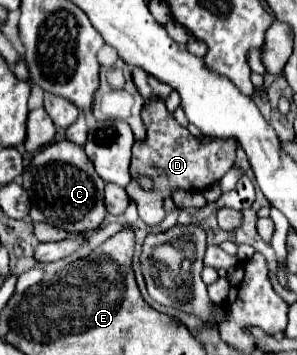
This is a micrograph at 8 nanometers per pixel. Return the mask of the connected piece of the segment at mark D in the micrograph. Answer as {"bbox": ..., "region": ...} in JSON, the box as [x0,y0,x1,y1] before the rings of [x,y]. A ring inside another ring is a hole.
{"bbox":[126,99,236,225],"region":[[[152,99],[142,109],[142,121],[146,125],[146,141],[136,143],[132,147],[132,173],[144,173],[150,175],[156,183],[154,191],[142,191],[136,183],[130,183],[126,187],[128,195],[138,205],[140,219],[146,225],[158,225],[164,219],[164,205],[162,201],[170,195],[170,189],[184,189],[184,191],[202,191],[224,177],[234,165],[236,159],[236,141],[220,141],[210,139],[210,143],[200,143],[186,127],[176,123],[172,113],[168,113],[164,101]]]}

